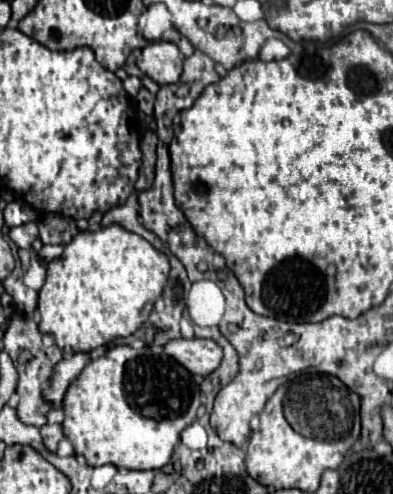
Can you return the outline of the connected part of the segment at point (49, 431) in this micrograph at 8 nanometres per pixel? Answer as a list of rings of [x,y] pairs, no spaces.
[[[54,423],[54,425],[44,425],[44,427],[40,429],[40,433],[42,433],[42,439],[44,439],[46,449],[48,449],[50,453],[56,453],[56,447],[58,447],[60,439],[64,437],[62,427],[56,425],[56,423]]]

